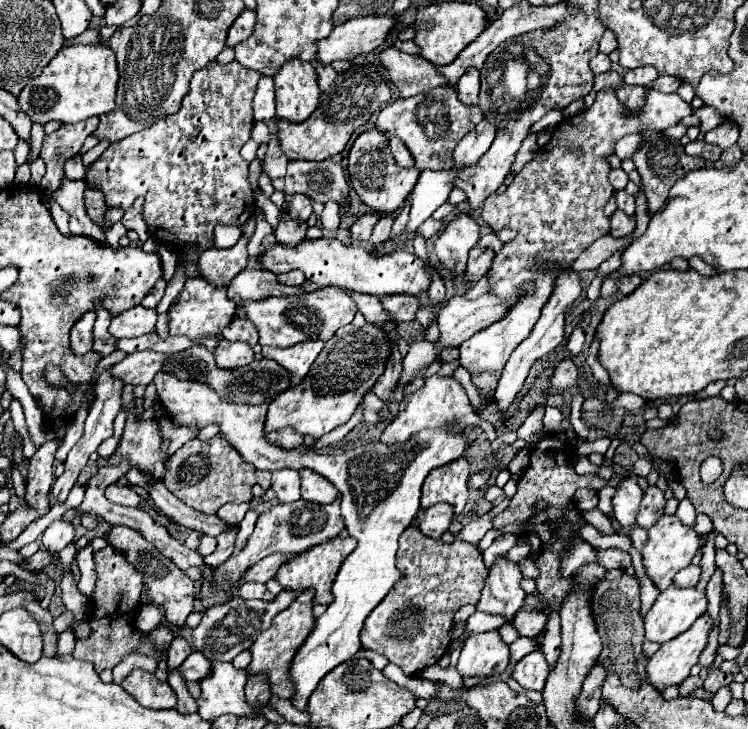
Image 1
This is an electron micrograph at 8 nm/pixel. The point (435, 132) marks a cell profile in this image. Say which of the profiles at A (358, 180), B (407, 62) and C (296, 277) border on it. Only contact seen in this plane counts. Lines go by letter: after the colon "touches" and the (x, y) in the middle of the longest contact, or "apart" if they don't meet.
A: touches (381, 133)
B: touches (423, 91)
C: apart

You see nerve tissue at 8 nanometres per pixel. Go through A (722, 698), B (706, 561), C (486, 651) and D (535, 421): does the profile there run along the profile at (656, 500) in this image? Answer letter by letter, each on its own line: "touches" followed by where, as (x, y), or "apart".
A: apart
B: apart
C: apart
D: apart

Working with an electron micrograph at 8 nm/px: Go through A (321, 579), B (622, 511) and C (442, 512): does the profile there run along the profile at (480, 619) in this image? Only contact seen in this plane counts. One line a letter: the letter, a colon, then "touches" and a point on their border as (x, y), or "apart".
A: apart
B: apart
C: apart

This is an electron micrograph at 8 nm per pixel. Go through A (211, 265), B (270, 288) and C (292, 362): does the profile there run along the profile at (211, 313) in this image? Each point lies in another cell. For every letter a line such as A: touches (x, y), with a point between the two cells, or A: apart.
A: touches (211, 283)
B: touches (231, 299)
C: apart

